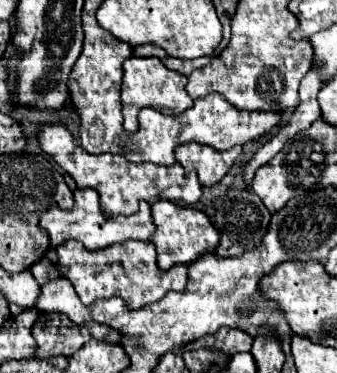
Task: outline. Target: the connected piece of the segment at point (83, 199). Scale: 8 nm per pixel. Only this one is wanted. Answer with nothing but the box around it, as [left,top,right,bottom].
[40,189,152,251]

